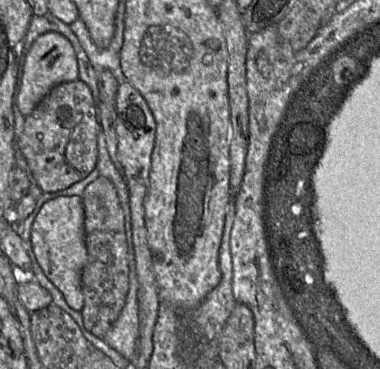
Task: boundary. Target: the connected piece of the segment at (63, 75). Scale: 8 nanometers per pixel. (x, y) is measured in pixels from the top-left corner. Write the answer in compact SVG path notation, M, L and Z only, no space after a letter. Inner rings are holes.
M47 32L33 42L20 72L16 104L21 114L28 116L49 91L58 84L79 80L78 63L70 41L56 32Z

